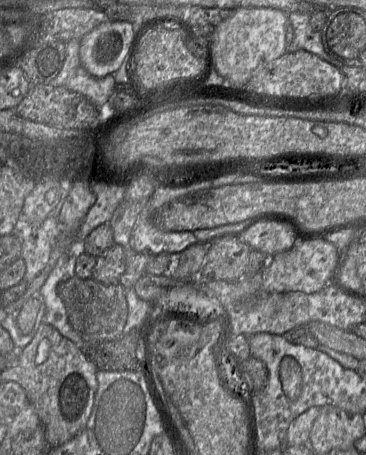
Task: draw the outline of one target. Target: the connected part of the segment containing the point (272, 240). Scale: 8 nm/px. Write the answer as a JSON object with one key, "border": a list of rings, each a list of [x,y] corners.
{"border":[[[262,221],[245,229],[239,239],[251,249],[259,250],[269,257],[287,251],[295,245],[295,235],[285,224]]]}

